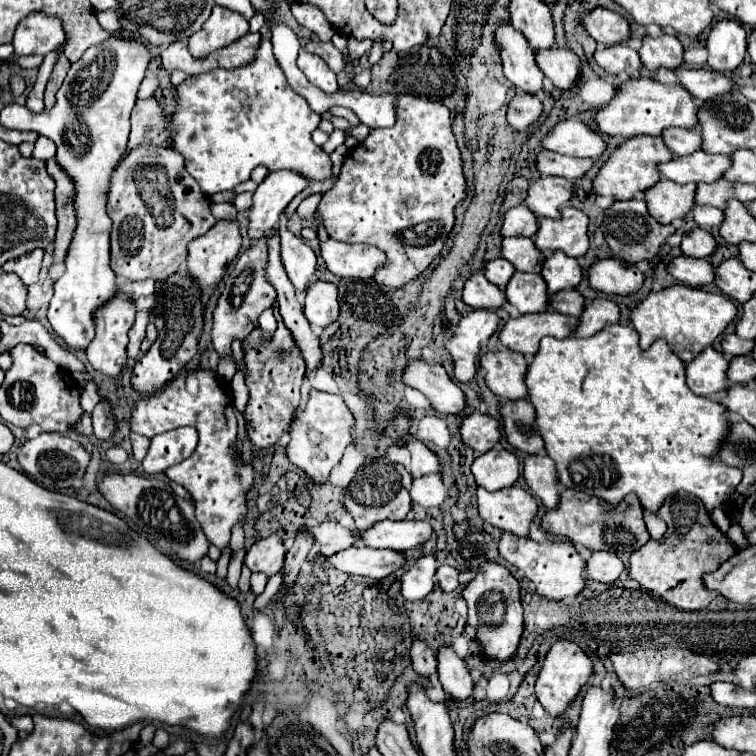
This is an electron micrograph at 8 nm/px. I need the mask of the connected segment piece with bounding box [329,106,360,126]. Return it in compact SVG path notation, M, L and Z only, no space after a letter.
M335 106L332 107L329 112L334 116L345 118L352 126L356 126L360 123L355 113L345 107Z

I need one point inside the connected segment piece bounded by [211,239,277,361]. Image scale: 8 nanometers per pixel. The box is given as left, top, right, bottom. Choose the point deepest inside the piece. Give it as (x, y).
(247, 293)

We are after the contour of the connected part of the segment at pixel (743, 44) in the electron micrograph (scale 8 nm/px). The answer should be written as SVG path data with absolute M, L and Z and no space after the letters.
M733 19L719 21L709 37L707 37L707 51L709 51L709 65L715 71L733 71L745 59L747 49L747 33L741 23Z

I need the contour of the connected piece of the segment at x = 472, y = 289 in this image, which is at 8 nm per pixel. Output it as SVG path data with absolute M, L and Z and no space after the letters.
M477 271L465 283L463 301L473 309L499 309L507 303L507 297L497 285L487 281L483 271Z

